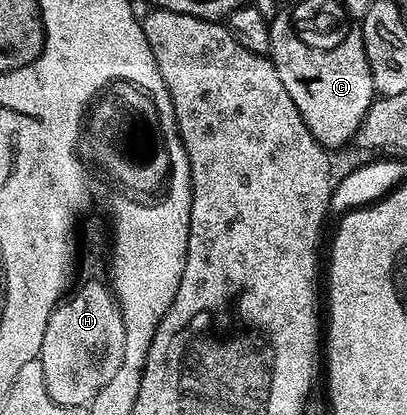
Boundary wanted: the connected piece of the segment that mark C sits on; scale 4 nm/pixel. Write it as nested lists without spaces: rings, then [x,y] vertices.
[[[274,16],[270,20],[269,34],[271,43],[267,56],[273,62],[275,71],[279,71],[279,79],[283,82],[283,87],[287,87],[287,95],[291,95],[291,103],[299,107],[299,115],[303,115],[303,123],[307,125],[313,138],[329,151],[334,151],[333,149],[347,144],[348,141],[352,142],[356,138],[361,120],[375,100],[371,67],[367,63],[367,51],[363,47],[360,28],[353,28],[349,41],[345,41],[345,45],[341,45],[341,49],[336,49],[334,53],[309,53],[305,45],[297,45],[297,41],[293,41],[293,33],[289,33],[289,28],[285,25],[285,17]]]

